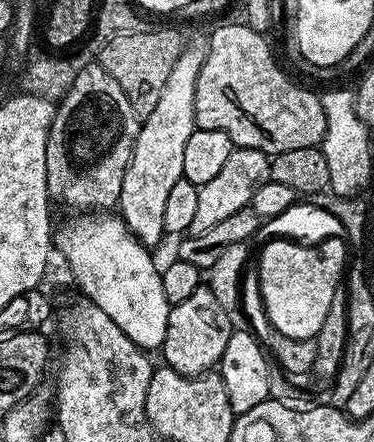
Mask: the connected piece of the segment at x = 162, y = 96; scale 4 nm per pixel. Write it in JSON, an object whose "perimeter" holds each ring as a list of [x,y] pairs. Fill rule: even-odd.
{"perimeter":[[[189,45],[181,49],[179,59],[159,94],[159,103],[151,115],[143,118],[141,130],[135,139],[135,151],[131,151],[131,163],[123,175],[119,216],[125,225],[137,236],[138,242],[153,247],[166,236],[163,214],[175,183],[183,180],[183,151],[187,139],[191,139],[197,128],[195,117],[196,80],[203,67],[206,46]]]}

